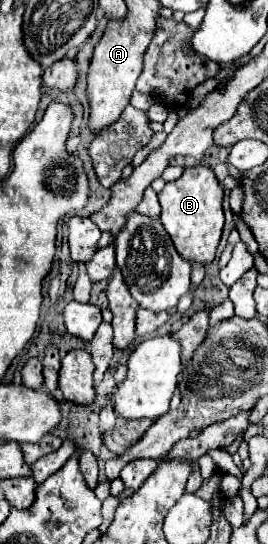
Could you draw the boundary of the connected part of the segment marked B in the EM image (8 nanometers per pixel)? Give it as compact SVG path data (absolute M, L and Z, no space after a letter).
M203 164L185 168L179 180L165 184L159 192L159 202L161 222L167 228L177 252L191 262L213 262L223 232L223 186L215 178L213 170Z

